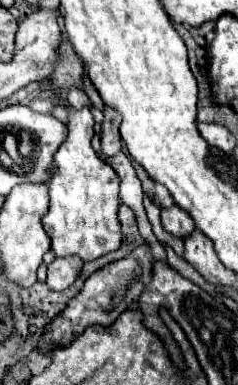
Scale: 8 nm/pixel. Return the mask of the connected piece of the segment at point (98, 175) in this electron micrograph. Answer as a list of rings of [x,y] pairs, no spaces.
[[[87,107],[83,109],[69,109],[67,111],[69,121],[67,121],[67,137],[61,143],[61,147],[55,153],[55,161],[49,167],[49,179],[45,181],[49,189],[49,211],[43,217],[43,229],[51,237],[51,249],[55,251],[57,257],[67,257],[67,255],[79,255],[83,261],[97,259],[105,253],[115,251],[121,245],[121,225],[117,219],[117,209],[119,209],[119,177],[113,171],[111,165],[101,161],[97,153],[91,147],[91,139],[95,135],[93,131],[93,115]]]

